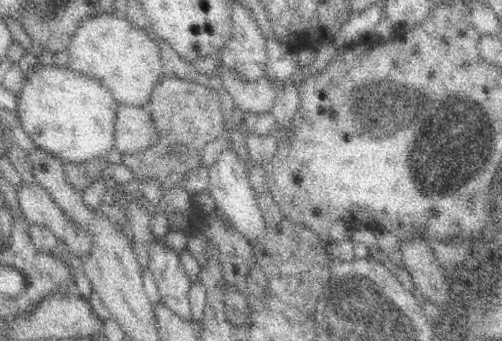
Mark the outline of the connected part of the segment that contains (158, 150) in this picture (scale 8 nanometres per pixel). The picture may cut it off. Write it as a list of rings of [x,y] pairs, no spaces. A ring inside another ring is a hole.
[[[163,75],[154,86],[146,108],[156,121],[160,140],[154,148],[146,152],[122,154],[119,162],[131,167],[135,171],[136,179],[154,177],[162,181],[164,189],[180,186],[181,176],[186,171],[201,166],[198,157],[204,147],[225,133],[217,91],[192,81],[190,77],[177,79]]]

